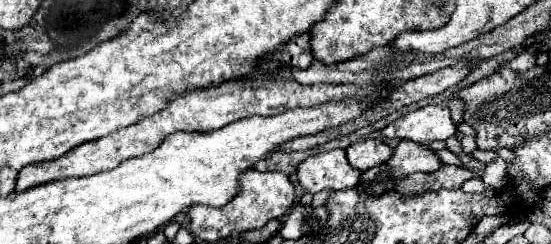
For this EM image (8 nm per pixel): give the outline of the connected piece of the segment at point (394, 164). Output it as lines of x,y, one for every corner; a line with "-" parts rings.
402,140
392,158
382,166
376,166
362,174
360,190
368,194
384,194
396,188
396,182
412,172
434,172
442,162
434,150
424,144
416,144
410,140

